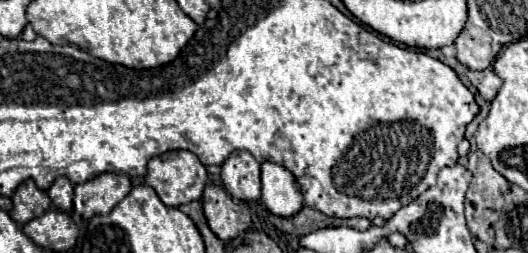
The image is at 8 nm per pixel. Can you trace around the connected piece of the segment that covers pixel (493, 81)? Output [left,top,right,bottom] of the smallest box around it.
[466,68,502,102]

